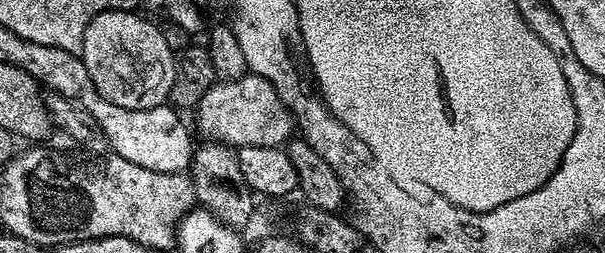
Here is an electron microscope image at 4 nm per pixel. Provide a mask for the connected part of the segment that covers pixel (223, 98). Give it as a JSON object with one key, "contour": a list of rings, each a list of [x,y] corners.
{"contour":[[[253,73],[244,74],[239,79],[215,82],[198,102],[196,114],[203,140],[227,143],[235,149],[252,145],[282,147],[296,131],[294,116],[283,105],[274,86]]]}

